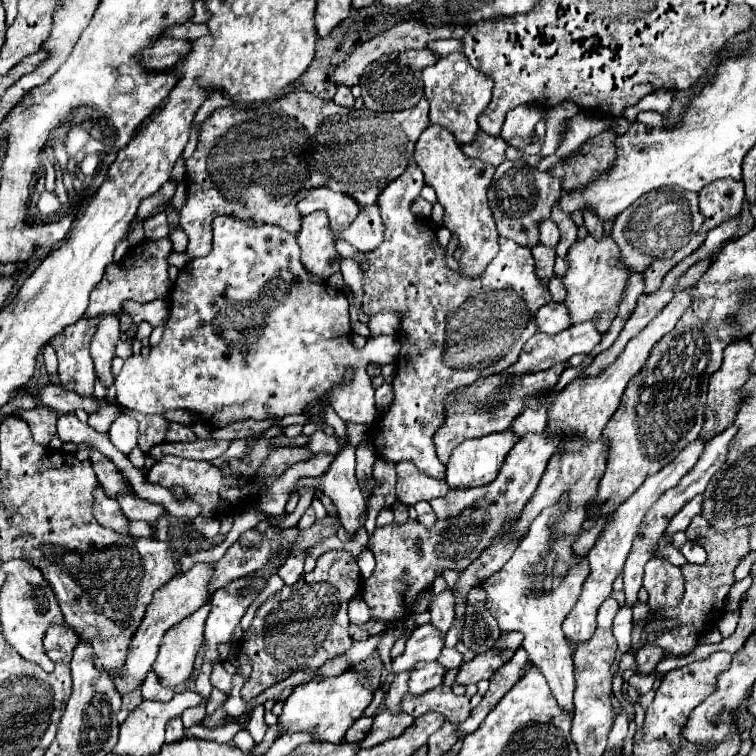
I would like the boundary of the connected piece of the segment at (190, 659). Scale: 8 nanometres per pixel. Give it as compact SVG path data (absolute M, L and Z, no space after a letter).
M204 604L164 634L152 670L166 688L176 688L192 674L196 652L204 640L204 622L210 608L210 604Z

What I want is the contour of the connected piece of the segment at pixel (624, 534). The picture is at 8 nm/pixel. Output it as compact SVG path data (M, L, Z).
M694 440L692 444L688 444L688 448L684 448L668 466L664 466L658 474L650 476L632 496L630 500L626 500L614 514L612 514L612 520L606 524L602 536L596 540L594 548L588 552L588 562L590 562L590 576L588 580L584 582L584 588L582 588L582 594L576 602L576 606L572 608L572 612L568 614L568 618L564 620L562 624L562 630L564 630L564 636L570 638L570 640L576 640L578 644L584 644L584 640L590 640L592 638L592 632L596 630L596 614L598 614L598 608L600 604L610 596L612 592L612 584L616 580L616 576L622 572L624 568L624 562L626 562L626 556L632 548L632 542L636 538L636 532L640 528L640 522L644 518L644 512L648 512L648 508L668 490L668 488L674 488L682 476L686 472L690 472L696 464L696 460L700 458L700 452L704 450L704 440Z

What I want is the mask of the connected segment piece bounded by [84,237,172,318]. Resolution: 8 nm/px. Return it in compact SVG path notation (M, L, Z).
M169 237L162 238L158 242L142 242L136 244L138 250L134 250L128 258L120 262L108 264L104 272L104 280L96 284L96 288L90 294L90 304L86 310L86 318L94 318L100 314L120 314L120 306L124 300L134 300L134 302L152 302L152 300L162 300L166 298L168 290L172 288L172 282L168 280L167 262L168 254L172 252L172 242Z

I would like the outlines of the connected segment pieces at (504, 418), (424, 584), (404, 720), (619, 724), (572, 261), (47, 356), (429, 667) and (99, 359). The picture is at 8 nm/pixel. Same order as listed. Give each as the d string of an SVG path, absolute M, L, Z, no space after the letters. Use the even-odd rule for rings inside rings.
M556 364L556 366L552 366L544 372L536 372L536 378L534 378L534 374L526 374L526 376L514 376L512 380L504 380L504 376L496 374L496 376L488 376L488 378L478 380L474 386L464 388L464 392L454 392L452 396L448 396L448 400L446 400L448 416L446 416L444 424L434 434L436 456L440 458L440 462L448 464L448 458L450 458L452 450L458 444L462 444L464 440L480 438L480 436L486 436L486 434L492 434L492 432L504 432L506 428L510 428L512 420L526 406L524 396L528 392L526 392L524 384L530 384L530 392L550 388L558 382L564 368L566 368L566 364ZM496 388L500 388L500 396L498 396Z
M526 434L508 452L498 478L490 484L484 498L474 502L470 508L464 508L458 518L438 520L432 528L424 528L418 520L408 520L404 524L392 522L376 528L368 540L368 550L376 558L376 568L374 574L364 580L362 588L362 596L370 606L370 618L392 624L404 620L416 596L428 590L436 576L442 576L446 570L466 570L494 540L502 538L506 534L506 524L520 516L522 508L534 494L540 476L558 446L560 440L556 436Z
M382 710L374 716L374 724L368 730L366 738L360 742L360 748L372 748L376 744L382 744L390 738L400 736L410 724L414 722L414 718L410 714L400 714L400 716L392 716L388 710Z
M621 705L622 712L616 717L613 727L608 734L606 750L610 751L616 746L623 744L626 734L628 733L629 723L628 715Z
M606 234L600 242L592 236L586 236L582 242L576 242L568 250L568 270L564 274L564 288L566 288L566 306L572 316L572 324L582 324L586 320L596 322L596 328L606 334L608 326L618 314L618 304L624 292L624 284L628 278L628 270L624 266L610 266L610 260L618 256L618 248L614 240Z
M50 344L44 346L44 366L48 374L56 374L58 372L58 360L56 360L56 352L52 350Z
M420 662L410 670L408 678L408 692L414 696L420 696L436 686L442 684L446 668L440 668L436 662Z
M104 316L98 324L96 336L92 338L90 344L90 354L96 366L96 374L102 380L106 388L114 384L114 374L112 374L112 360L114 360L114 350L120 340L120 326L116 316Z

